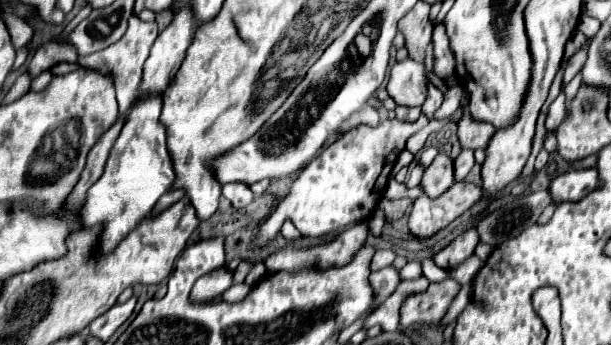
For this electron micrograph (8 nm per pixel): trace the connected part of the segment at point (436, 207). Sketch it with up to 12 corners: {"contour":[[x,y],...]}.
{"contour":[[454,183],[438,199],[414,201],[410,233],[428,239],[468,211],[482,195]]}

